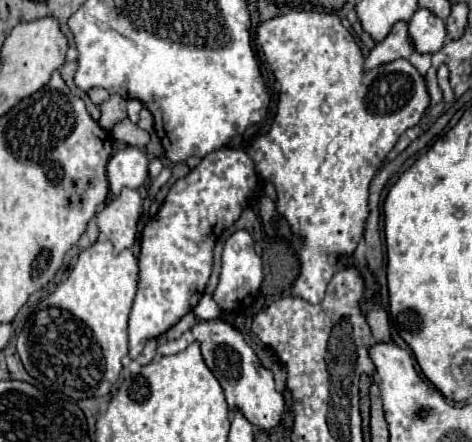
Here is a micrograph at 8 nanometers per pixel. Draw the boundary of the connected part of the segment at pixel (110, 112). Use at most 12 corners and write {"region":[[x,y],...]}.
{"region":[[112,94],[100,104],[100,126],[110,130],[128,116],[126,100]]}

